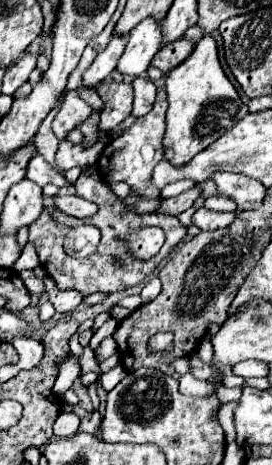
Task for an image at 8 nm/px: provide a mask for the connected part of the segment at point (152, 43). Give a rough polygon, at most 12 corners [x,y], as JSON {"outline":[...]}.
{"outline":[[139,22],[117,72],[141,76],[161,48],[161,22]]}

